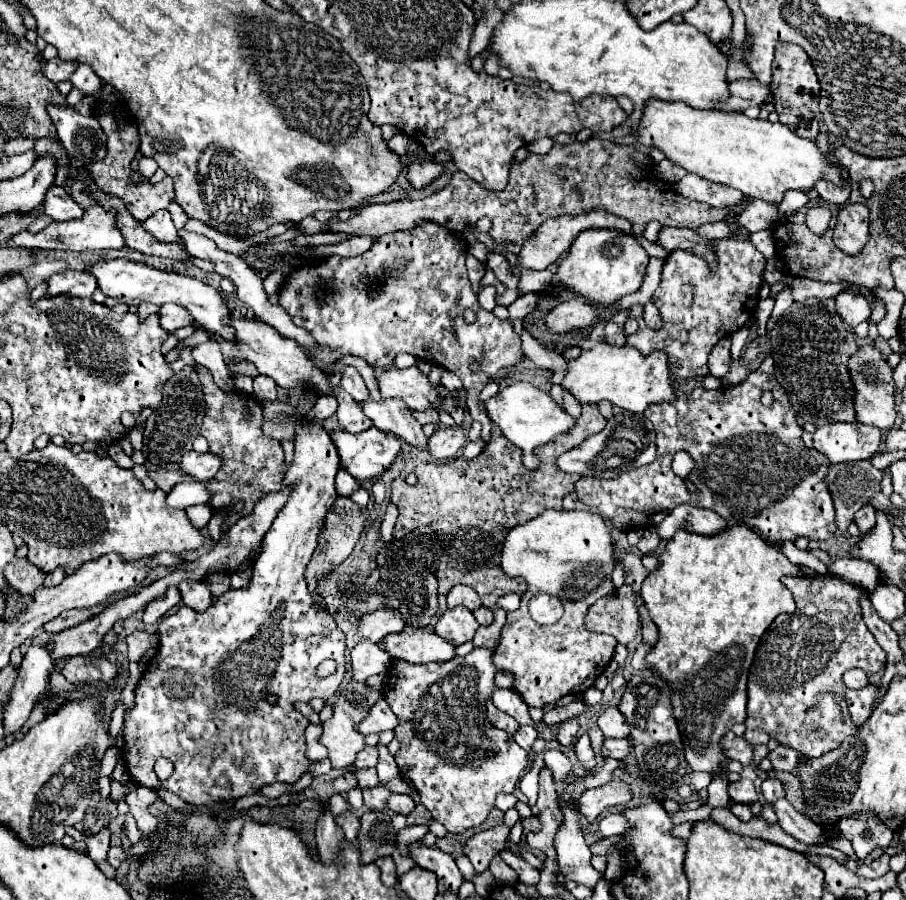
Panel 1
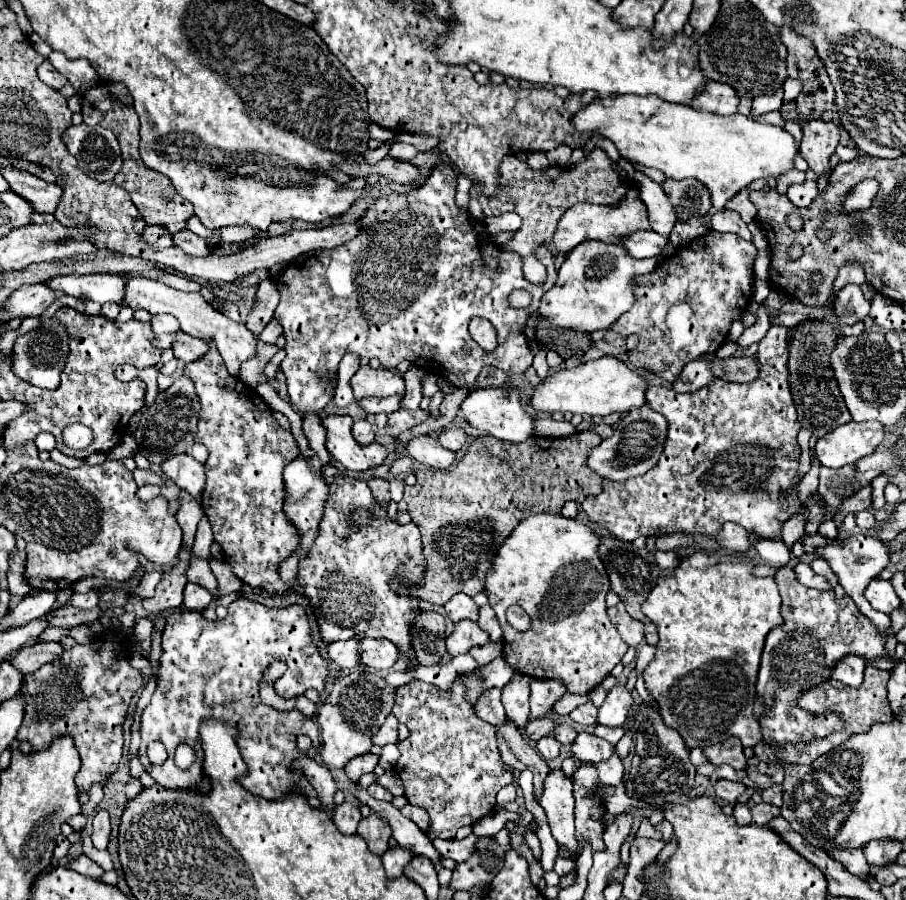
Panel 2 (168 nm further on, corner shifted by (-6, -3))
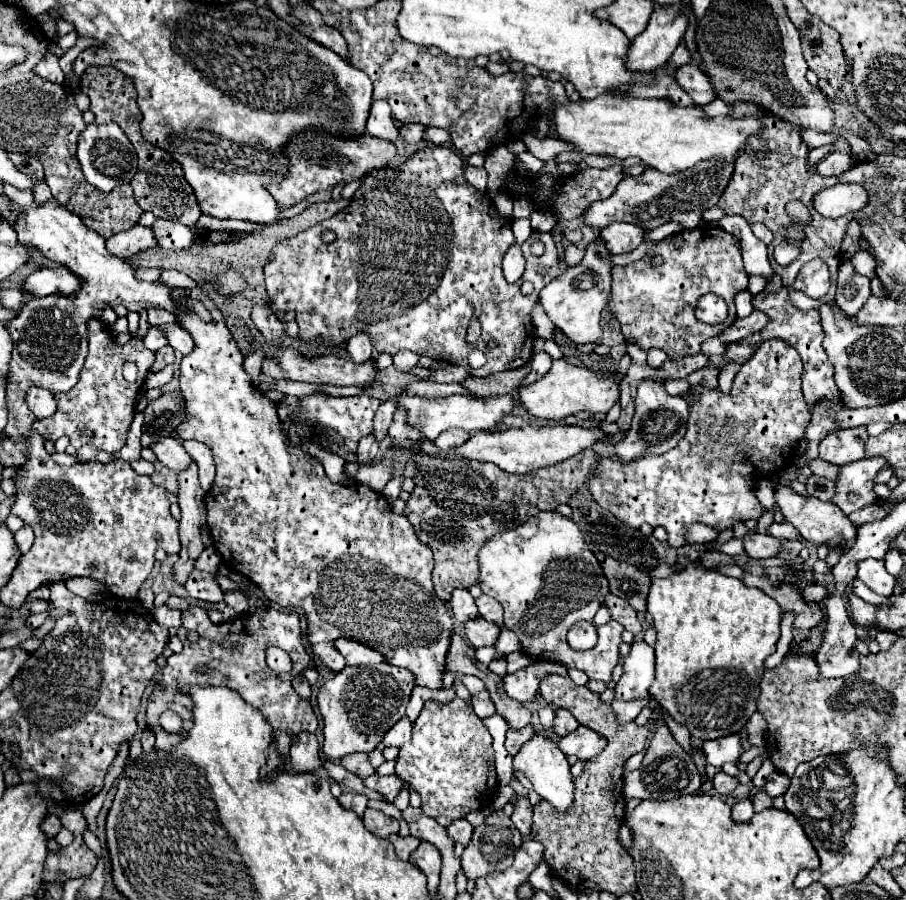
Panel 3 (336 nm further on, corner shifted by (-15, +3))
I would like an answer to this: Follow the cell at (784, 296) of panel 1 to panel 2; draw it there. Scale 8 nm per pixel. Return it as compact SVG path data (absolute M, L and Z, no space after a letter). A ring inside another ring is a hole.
M772 325L766 337L760 341L760 377L750 385L716 379L714 385L708 387L706 397L700 397L698 393L676 393L674 389L662 385L650 387L646 391L646 401L668 421L668 437L662 457L658 465L642 477L622 483L604 481L602 493L586 497L582 503L588 519L624 541L634 541L640 535L658 537L670 533L704 533L706 537L714 537L726 521L738 523L748 533L756 533L758 537L774 539L780 537L782 525L792 515L802 513L806 521L826 521L828 511L818 493L812 493L806 503L802 503L798 497L800 479L796 473L800 465L800 445L796 435L800 431L800 423L788 387L788 331L790 329L784 325Z

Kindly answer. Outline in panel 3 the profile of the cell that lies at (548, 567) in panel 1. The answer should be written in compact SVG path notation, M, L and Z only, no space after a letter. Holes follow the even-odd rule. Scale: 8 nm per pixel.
M541 511L535 517L521 523L519 527L515 527L511 531L503 531L497 537L491 537L487 541L487 545L483 545L483 549L479 549L477 561L479 561L481 591L501 603L501 607L505 611L503 625L507 629L511 629L513 633L517 633L517 637L523 645L523 651L527 655L531 655L531 659L557 661L557 663L567 665L569 669L585 671L589 675L589 679L597 679L597 681L605 681L605 683L611 681L611 671L619 663L619 645L623 643L623 639L621 639L623 625L619 625L617 621L609 621L607 625L599 627L599 641L589 651L575 651L569 647L569 643L565 639L567 629L573 623L577 623L581 619L593 621L597 609L601 607L605 595L609 593L609 585L601 571L599 561L589 551L581 529L571 519L567 519L555 511Z

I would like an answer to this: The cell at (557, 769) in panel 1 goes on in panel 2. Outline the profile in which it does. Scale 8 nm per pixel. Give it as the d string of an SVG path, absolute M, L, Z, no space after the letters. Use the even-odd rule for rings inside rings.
M542 737L538 741L538 753L548 761L548 759L556 759L558 757L558 749L560 749L560 743L552 737Z

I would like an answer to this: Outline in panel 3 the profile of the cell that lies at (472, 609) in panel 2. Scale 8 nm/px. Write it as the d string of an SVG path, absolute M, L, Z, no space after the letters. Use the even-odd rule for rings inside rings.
M455 589L455 591L451 593L449 605L451 605L453 617L459 619L459 621L463 621L463 623L477 617L477 605L475 605L475 599L469 595L467 589Z

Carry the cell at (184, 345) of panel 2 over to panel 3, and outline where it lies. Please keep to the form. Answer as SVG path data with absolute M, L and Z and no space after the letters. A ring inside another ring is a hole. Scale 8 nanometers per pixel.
M177 323L161 325L159 329L163 331L163 335L167 337L169 345L171 345L175 351L179 351L179 353L183 353L183 355L191 353L191 349L193 349L193 339L191 339L191 335L187 335L185 329L181 329Z

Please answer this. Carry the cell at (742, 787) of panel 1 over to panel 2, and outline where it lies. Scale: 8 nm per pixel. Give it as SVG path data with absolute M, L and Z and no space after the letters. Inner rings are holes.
M718 779L718 783L714 785L714 791L716 791L716 797L728 801L728 803L736 803L744 791L746 791L746 785L740 783L740 781L726 781L726 779Z

